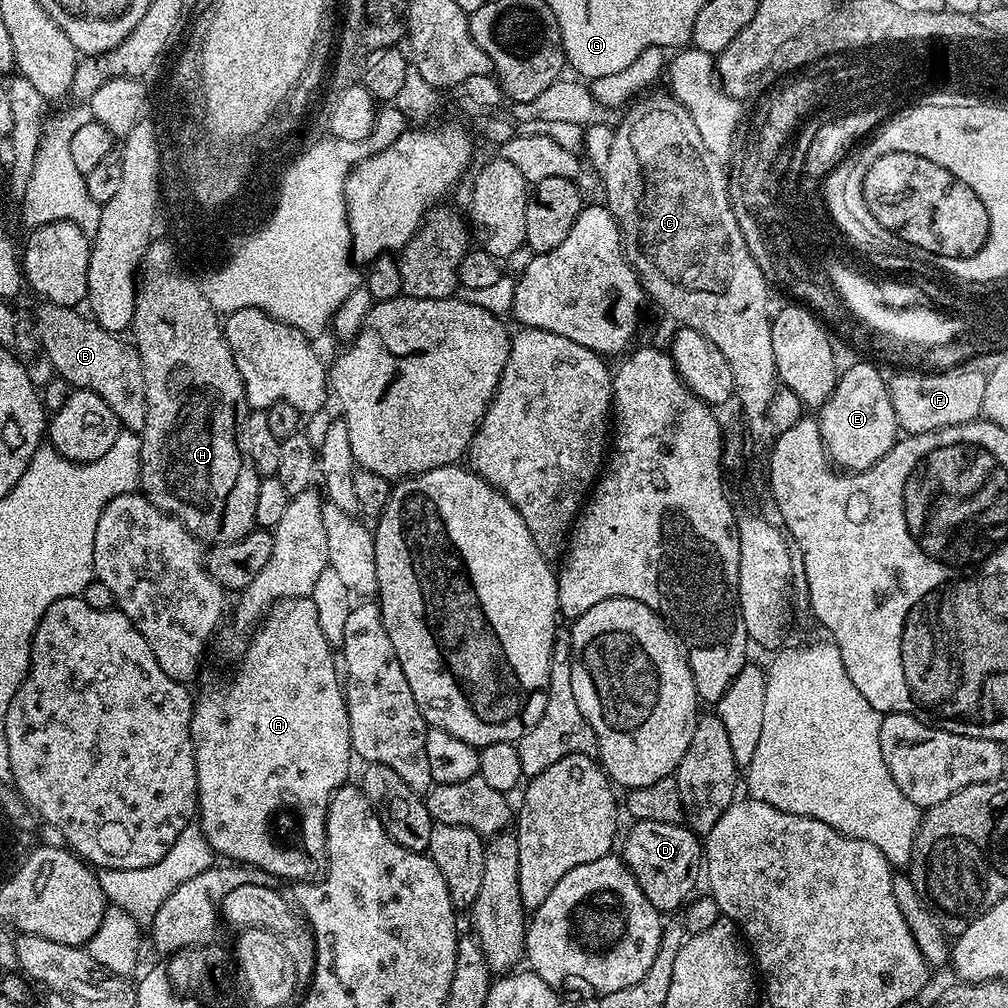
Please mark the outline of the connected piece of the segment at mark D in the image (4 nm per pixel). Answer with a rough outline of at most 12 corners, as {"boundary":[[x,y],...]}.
{"boundary":[[635,821],[622,859],[661,913],[681,909],[702,866],[682,824]]}

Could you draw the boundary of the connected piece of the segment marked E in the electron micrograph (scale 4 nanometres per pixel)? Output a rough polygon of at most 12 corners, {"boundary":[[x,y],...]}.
{"boundary":[[852,364],[818,409],[824,453],[861,472],[896,447],[888,380]]}

